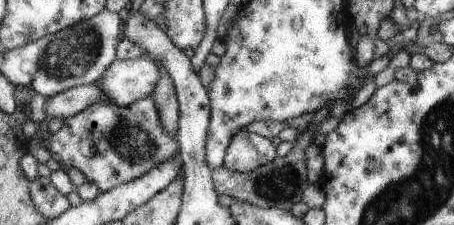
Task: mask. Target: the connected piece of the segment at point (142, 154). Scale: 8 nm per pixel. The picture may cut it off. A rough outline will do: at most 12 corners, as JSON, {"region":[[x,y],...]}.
{"region":[[153,96],[63,120],[51,155],[102,192],[179,153]]}

